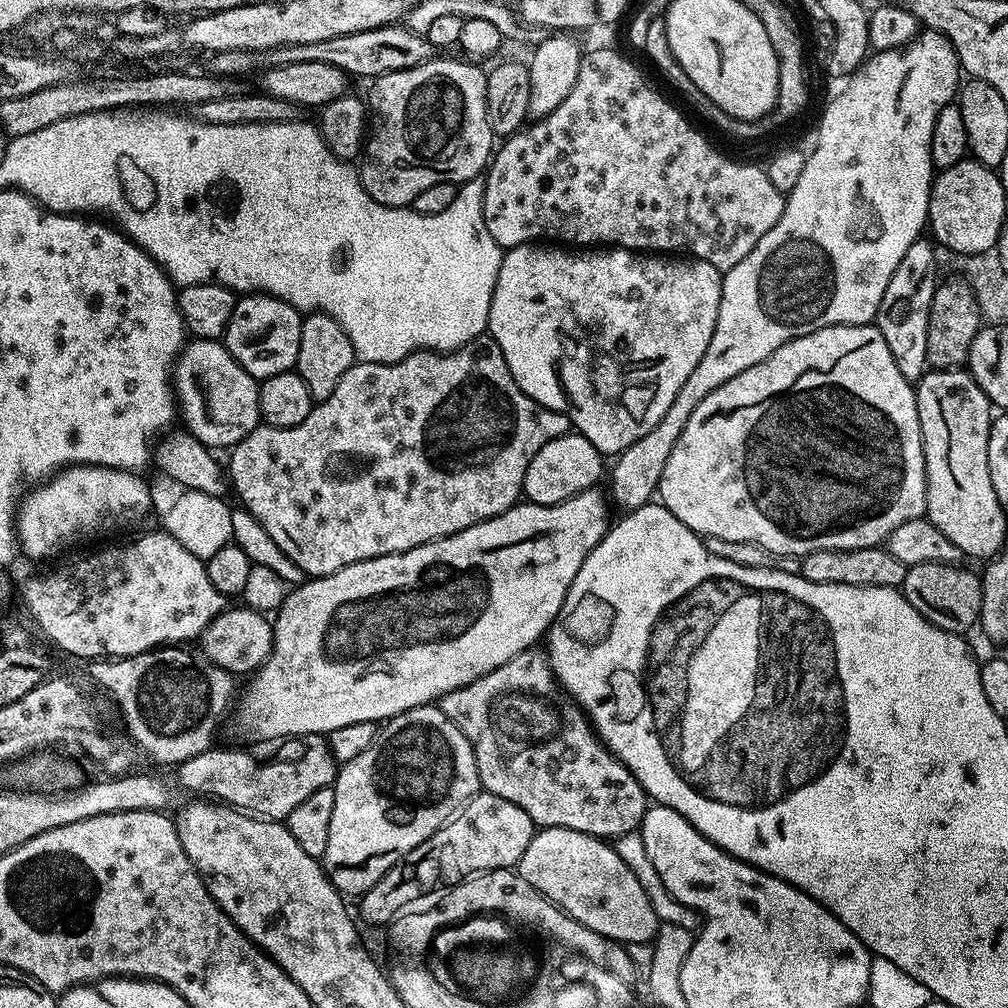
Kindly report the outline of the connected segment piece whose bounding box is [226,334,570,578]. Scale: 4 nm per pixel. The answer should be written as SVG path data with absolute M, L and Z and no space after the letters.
M485 334L463 348L443 354L421 350L393 364L353 363L352 368L342 374L338 386L334 386L334 394L313 406L310 414L306 414L306 418L302 418L298 426L258 426L246 438L239 440L231 449L232 461L229 464L227 462L226 472L234 492L236 490L240 495L239 503L255 516L257 522L268 531L270 538L298 565L301 573L315 578L329 576L363 560L405 552L431 540L453 536L455 532L502 514L521 499L526 466L530 466L530 458L534 458L534 454L538 454L538 450L542 450L546 442L565 436L569 431L570 421L567 414L550 410L531 400L518 386L518 382L514 382L510 366L506 366L506 358L498 342L491 335Z

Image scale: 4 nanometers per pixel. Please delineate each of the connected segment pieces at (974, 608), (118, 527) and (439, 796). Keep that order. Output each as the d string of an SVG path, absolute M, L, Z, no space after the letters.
M918 563L909 567L902 585L904 596L932 624L951 632L966 632L979 619L983 581L981 577L959 565Z
M70 466L32 490L37 492L29 491L18 514L18 542L23 553L25 550L40 560L79 540L108 536L138 523L147 514L152 496L136 476L139 475L135 471L122 468Z
M435 703L420 704L383 721L366 750L337 771L334 787L334 814L322 867L336 891L348 898L370 891L400 859L449 823L481 791L471 742Z

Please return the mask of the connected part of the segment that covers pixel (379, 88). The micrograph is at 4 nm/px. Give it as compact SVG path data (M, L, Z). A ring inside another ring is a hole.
M433 58L413 68L387 72L371 81L372 93L366 96L371 116L370 135L366 140L364 165L358 168L360 181L370 198L391 208L406 208L412 205L418 194L422 194L422 190L430 190L430 186L438 186L438 182L464 186L467 180L474 179L480 171L481 175L489 167L494 155L494 133L486 106L488 78L485 69L480 69L483 67L459 59Z

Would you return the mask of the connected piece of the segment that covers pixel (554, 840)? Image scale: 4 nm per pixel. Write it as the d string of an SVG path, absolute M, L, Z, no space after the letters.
M540 828L533 835L530 846L526 846L520 856L518 871L520 876L526 878L526 882L530 882L530 886L539 890L547 900L563 908L569 916L573 916L599 936L633 946L632 944L640 944L643 940L651 941L656 935L657 909L653 908L646 890L642 890L638 878L634 878L632 871L624 865L615 847L603 839L569 828Z

